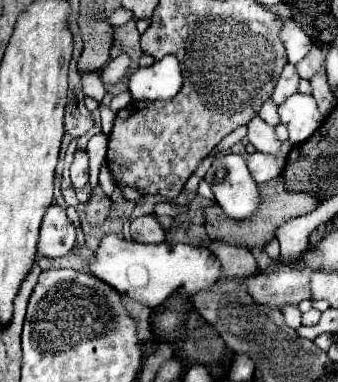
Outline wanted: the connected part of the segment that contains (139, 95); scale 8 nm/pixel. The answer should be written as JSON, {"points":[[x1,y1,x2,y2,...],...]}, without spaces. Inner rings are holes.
{"points":[[164,57,150,67,140,67,128,77,128,89,136,101,172,99,180,87,182,75,174,57]]}

